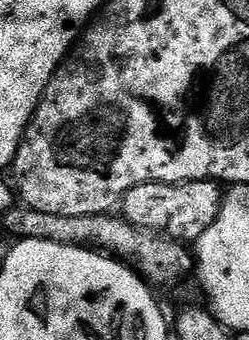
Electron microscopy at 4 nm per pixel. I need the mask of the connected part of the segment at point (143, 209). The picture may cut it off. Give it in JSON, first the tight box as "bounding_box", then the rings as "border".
{"bounding_box":[119,180,223,242],"border":[[[188,180],[182,184],[164,184],[163,182],[147,182],[127,190],[127,194],[119,201],[119,212],[125,221],[142,229],[162,233],[178,242],[195,242],[219,218],[223,203],[222,185],[216,180]]]}

